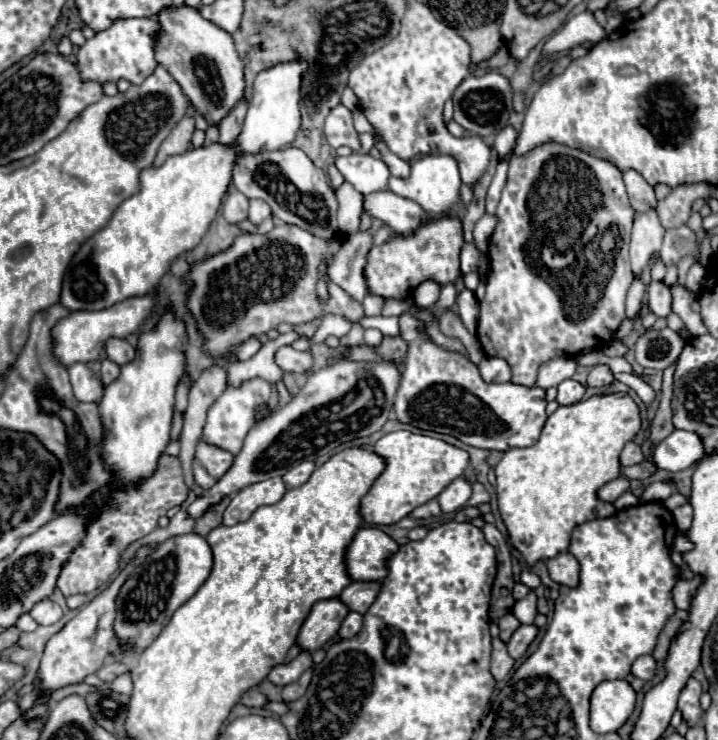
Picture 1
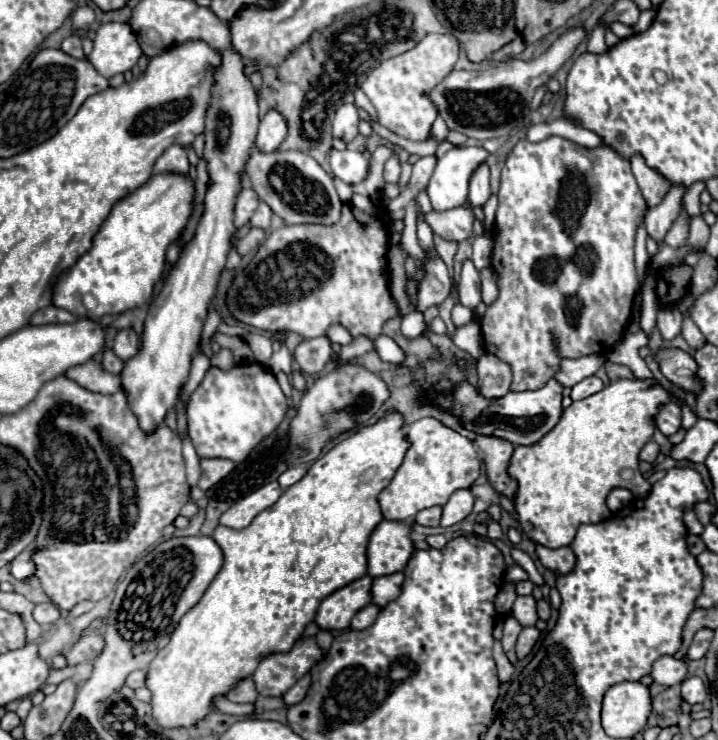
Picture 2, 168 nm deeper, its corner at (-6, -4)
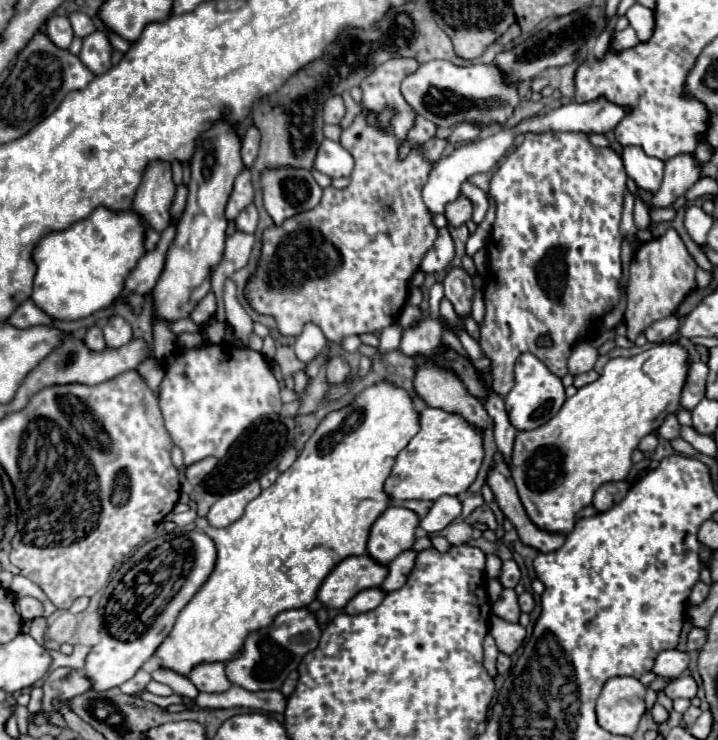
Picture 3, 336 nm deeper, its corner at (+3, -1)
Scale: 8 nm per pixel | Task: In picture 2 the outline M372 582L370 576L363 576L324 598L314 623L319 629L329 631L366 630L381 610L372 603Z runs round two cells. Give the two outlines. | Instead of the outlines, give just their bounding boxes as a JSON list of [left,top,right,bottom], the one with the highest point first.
[[314,576,373,630],[349,603,380,630]]

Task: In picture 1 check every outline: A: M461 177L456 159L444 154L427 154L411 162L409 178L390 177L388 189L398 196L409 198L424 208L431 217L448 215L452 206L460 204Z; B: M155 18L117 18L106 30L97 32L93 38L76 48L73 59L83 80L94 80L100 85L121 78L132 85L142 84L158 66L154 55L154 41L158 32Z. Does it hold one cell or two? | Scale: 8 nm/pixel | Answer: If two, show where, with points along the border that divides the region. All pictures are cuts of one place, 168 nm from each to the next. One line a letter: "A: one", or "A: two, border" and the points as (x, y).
A: one
B: one

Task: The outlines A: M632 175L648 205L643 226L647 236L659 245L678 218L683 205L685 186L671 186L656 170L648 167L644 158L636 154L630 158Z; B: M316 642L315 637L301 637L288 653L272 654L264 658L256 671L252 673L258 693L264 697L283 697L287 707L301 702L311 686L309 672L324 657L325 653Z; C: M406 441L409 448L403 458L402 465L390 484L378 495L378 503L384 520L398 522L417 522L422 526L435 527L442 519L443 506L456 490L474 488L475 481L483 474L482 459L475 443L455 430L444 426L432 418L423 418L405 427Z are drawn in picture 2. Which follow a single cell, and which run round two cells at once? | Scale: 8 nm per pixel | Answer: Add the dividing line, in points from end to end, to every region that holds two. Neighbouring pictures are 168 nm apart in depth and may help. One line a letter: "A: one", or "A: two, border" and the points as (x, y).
A: two, border (671, 186), (656, 205), (648, 208)
B: two, border (308, 673), (295, 684), (283, 697)
C: two, border (442, 507), (436, 504), (425, 507), (413, 518), (414, 521)

